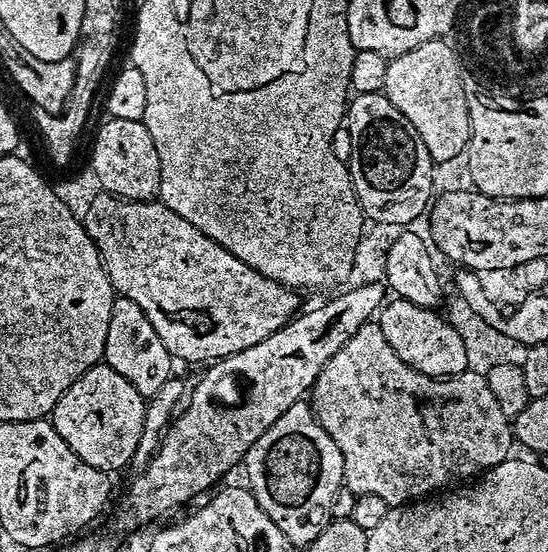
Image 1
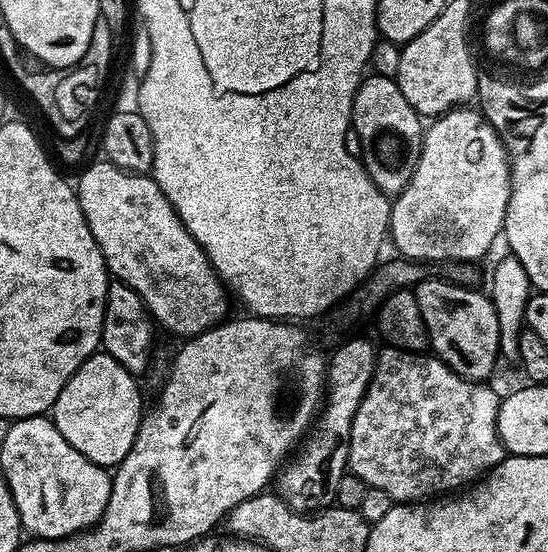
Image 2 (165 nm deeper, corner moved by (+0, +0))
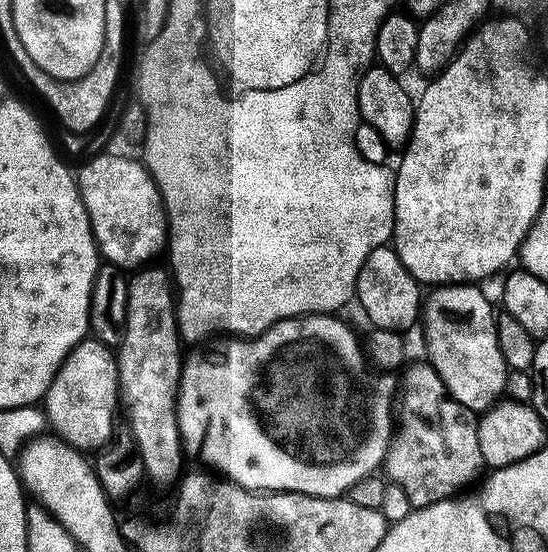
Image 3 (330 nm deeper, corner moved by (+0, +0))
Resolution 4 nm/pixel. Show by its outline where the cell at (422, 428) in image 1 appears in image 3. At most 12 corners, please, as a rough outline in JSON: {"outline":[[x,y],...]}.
{"outline":[[409,363],[383,475],[413,508],[485,467],[477,413]]}

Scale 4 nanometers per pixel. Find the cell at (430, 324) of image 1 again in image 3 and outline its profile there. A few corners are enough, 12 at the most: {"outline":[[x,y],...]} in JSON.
{"outline":[[395,247],[375,248],[355,299],[372,328],[403,333],[422,316],[421,285]]}

